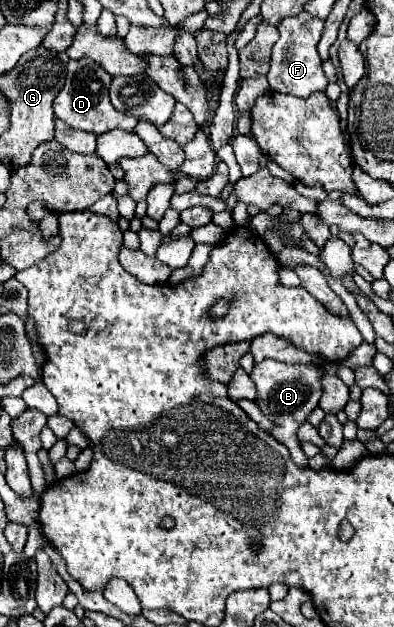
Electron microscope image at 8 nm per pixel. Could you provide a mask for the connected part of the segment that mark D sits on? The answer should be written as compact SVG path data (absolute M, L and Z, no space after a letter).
M89 58L71 60L67 64L67 82L65 82L63 90L57 94L55 104L53 104L55 116L59 120L67 122L73 130L93 132L95 136L99 136L103 132L111 132L115 128L121 128L125 132L135 132L139 118L135 118L131 114L121 114L113 108L113 104L109 102L109 84L111 84L111 76L97 62L93 62Z

